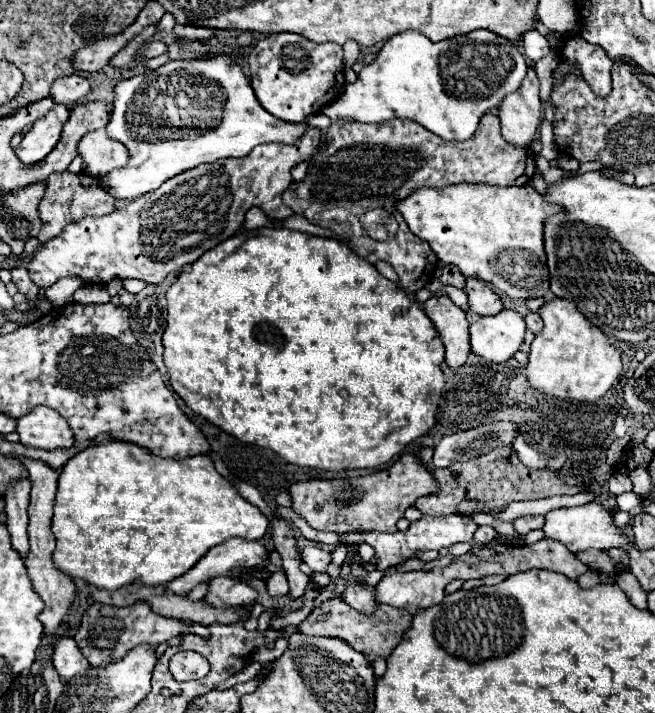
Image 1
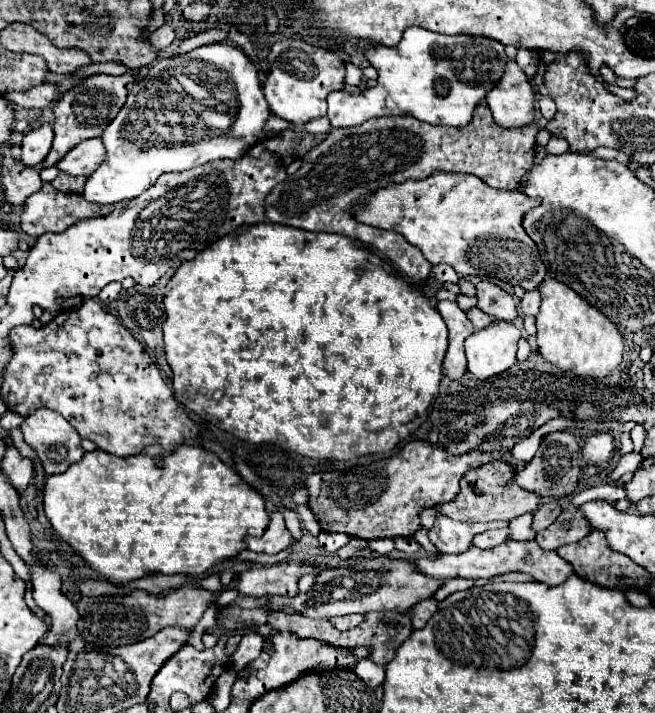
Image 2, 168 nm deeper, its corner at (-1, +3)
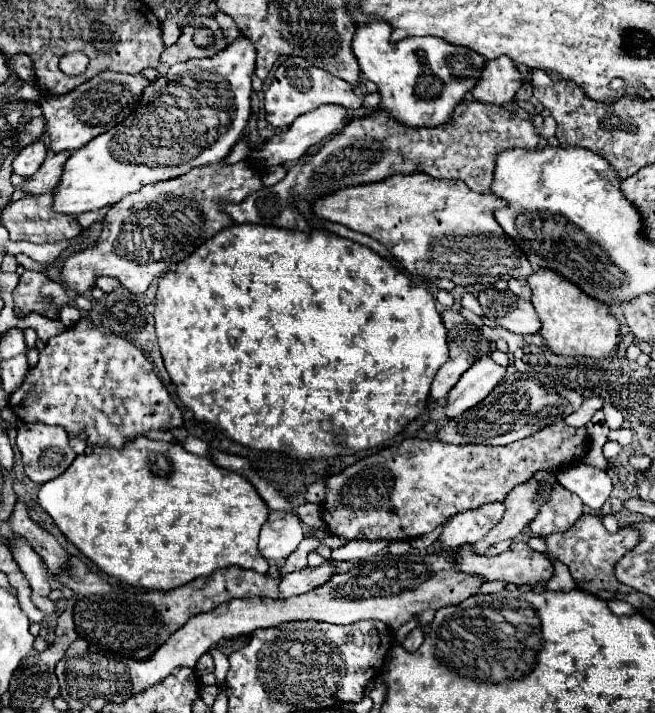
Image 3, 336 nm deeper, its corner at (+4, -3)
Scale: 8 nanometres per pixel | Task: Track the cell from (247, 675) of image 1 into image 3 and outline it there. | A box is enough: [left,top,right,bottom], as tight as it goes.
[332,539,390,561]

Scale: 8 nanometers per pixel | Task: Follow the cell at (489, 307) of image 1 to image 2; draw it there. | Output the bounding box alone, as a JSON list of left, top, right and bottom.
[475,281,519,321]

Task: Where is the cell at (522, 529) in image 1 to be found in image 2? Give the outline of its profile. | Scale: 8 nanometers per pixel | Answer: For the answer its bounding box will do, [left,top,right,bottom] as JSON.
[531,503,561,533]

